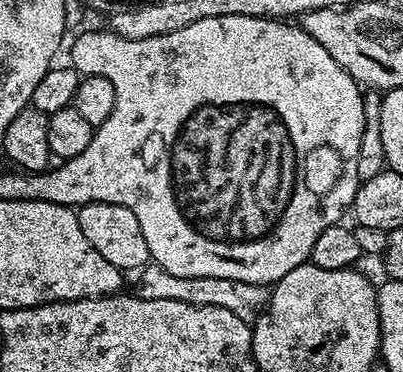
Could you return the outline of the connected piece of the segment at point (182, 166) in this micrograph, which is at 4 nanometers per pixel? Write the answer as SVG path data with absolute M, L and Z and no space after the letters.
M265 16L200 18L200 22L192 22L192 26L184 26L184 30L172 30L172 34L160 34L159 36L140 38L139 40L129 40L123 36L118 36L113 30L105 30L106 32L79 31L77 33L79 36L75 38L74 45L70 48L69 63L78 72L79 77L103 76L108 78L108 82L112 82L112 90L116 90L116 106L112 106L112 114L108 114L108 119L99 128L95 128L92 142L88 142L88 147L81 154L76 154L76 158L61 161L57 165L59 168L54 166L45 172L28 172L28 178L26 178L26 184L24 184L24 200L43 200L44 202L67 206L81 206L92 202L112 202L116 206L128 206L132 210L132 214L136 214L136 218L140 220L140 231L144 233L144 239L148 241L151 261L159 264L164 270L168 270L168 274L176 274L176 278L228 278L236 282L252 282L253 284L265 284L267 286L277 284L280 278L284 278L284 274L292 274L292 270L296 270L296 266L309 261L312 254L312 245L316 243L316 238L320 238L320 234L324 230L328 230L328 226L339 223L343 219L342 215L345 212L347 215L348 209L353 205L354 195L360 183L356 174L356 154L360 154L360 138L364 134L364 118L366 117L364 102L362 101L364 92L358 81L351 78L338 65L336 58L332 58L332 54L328 54L328 50L324 50L324 46L320 46L320 42L316 42L316 38L312 38L301 26L294 25L293 28L290 24L293 23Z

